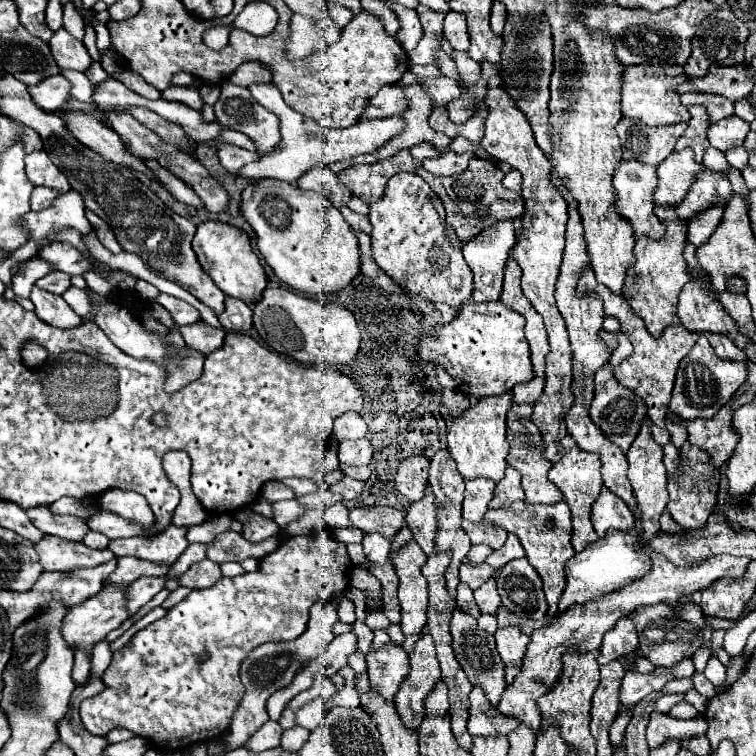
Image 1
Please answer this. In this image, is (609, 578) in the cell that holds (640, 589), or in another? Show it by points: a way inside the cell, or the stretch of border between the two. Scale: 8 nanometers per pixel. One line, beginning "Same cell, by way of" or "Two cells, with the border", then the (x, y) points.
Two cells, with the border (579, 604), (612, 594), (615, 590), (620, 590), (631, 584), (631, 582), (642, 578), (651, 569), (649, 552)

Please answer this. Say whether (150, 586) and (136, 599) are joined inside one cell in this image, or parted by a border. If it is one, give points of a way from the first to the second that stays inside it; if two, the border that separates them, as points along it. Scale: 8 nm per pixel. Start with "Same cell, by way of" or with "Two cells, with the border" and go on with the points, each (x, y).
Same cell, by way of (143, 593)

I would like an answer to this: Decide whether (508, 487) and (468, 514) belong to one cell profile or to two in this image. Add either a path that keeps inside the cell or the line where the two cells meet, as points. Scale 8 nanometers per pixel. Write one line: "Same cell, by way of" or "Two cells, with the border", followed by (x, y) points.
Two cells, with the border (488, 509), (489, 502), (491, 502), (491, 500), (493, 499), (497, 483)

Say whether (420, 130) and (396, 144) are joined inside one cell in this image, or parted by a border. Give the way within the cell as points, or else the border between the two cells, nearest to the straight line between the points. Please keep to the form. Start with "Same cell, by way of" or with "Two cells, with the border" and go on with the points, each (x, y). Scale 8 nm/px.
Same cell, by way of (408, 139)

